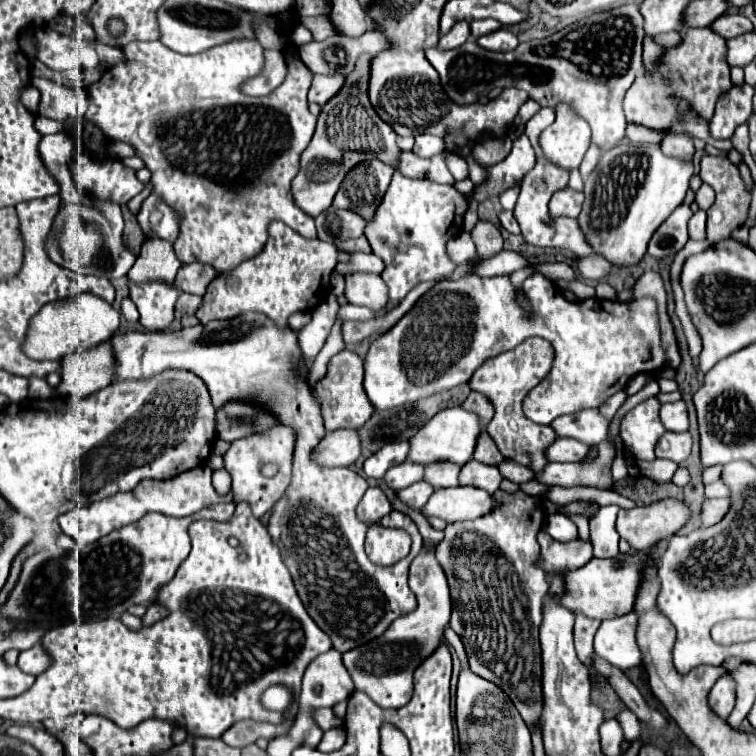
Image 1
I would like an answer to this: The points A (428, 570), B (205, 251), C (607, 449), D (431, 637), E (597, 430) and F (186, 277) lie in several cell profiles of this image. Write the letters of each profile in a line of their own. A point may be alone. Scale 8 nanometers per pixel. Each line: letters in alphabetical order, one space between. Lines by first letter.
A D
B
C
E
F

